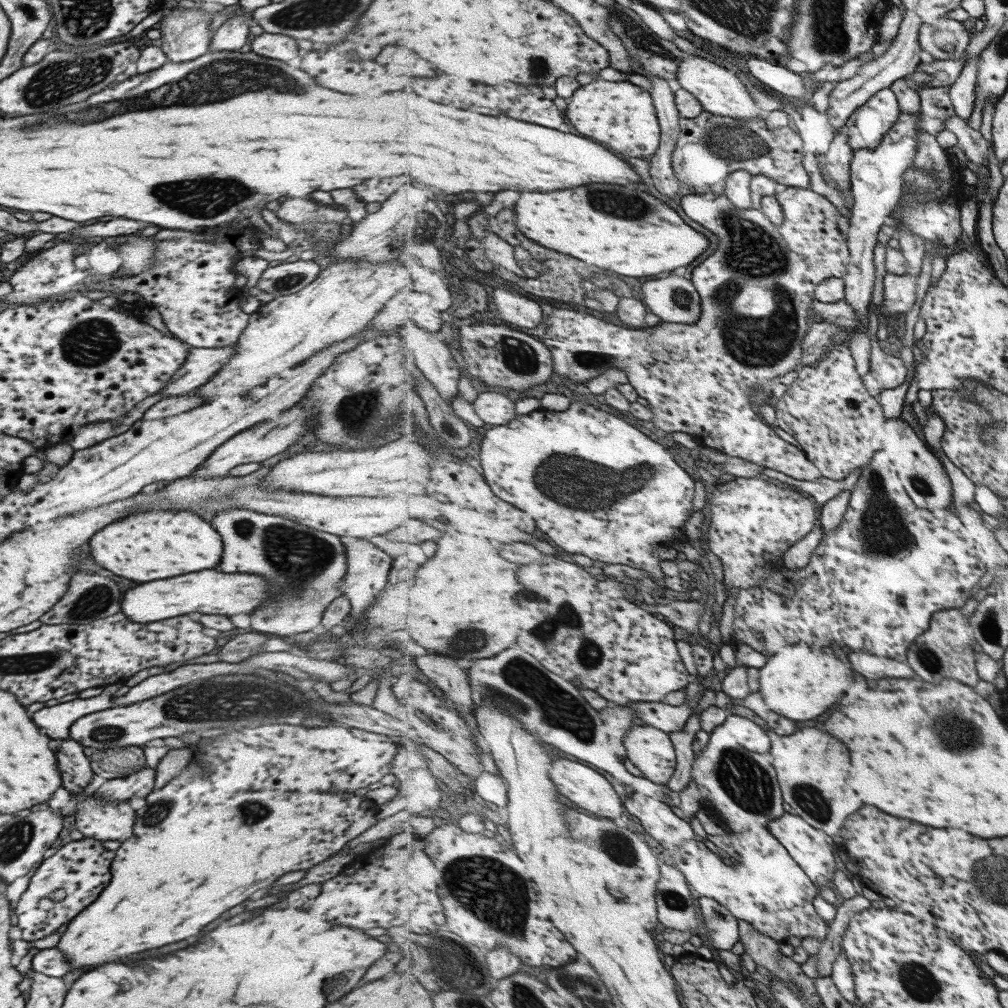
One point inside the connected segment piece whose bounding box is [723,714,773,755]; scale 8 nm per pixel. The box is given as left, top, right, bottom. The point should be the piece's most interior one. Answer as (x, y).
(750, 735)

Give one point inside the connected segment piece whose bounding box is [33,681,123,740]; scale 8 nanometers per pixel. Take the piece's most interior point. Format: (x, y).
(56, 719)

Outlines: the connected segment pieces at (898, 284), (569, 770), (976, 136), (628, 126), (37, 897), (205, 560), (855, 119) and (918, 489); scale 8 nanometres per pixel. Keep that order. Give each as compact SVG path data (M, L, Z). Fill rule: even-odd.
M889 272L884 276L884 293L883 293L883 303L879 306L880 313L882 315L890 315L897 313L909 312L915 302L917 302L917 285L915 282L916 278L913 278L911 275L903 275L900 277L898 274L891 274Z
M559 758L553 763L551 778L558 785L559 792L581 809L592 812L601 818L606 817L624 822L624 813L627 812L624 802L621 800L619 792L613 788L613 784L603 774L599 774L597 768L589 768L585 764Z
M952 116L946 120L946 129L953 132L957 138L957 146L970 154L968 160L983 166L989 164L991 156L994 154L994 142L985 140L985 136L978 130L974 130L967 124L967 120L959 118L959 116Z
M597 80L593 84L581 86L569 106L568 120L579 128L581 134L593 136L599 142L605 142L607 148L621 152L631 158L654 155L662 143L662 127L658 118L657 108L651 98L652 94L637 84L629 81L609 82Z
M83 837L65 843L55 854L42 860L28 880L28 885L14 908L17 916L16 926L21 930L20 938L31 942L64 928L107 886L109 867L113 858L114 852L104 850L100 841ZM61 888L65 891L65 896L61 900L47 898L50 891L55 892Z
M153 510L125 516L95 532L87 545L97 566L135 582L161 580L213 568L221 556L221 540L207 522L195 514L171 510Z
M889 87L857 109L841 132L850 136L850 145L855 151L876 149L898 122L901 113L898 96Z
M897 418L888 419L885 423L885 430L881 430L881 434L889 436L889 446L885 446L887 452L893 454L891 460L895 462L903 462L905 468L899 470L899 476L907 488L907 492L911 492L911 498L915 500L915 504L919 508L927 508L927 510L943 510L949 508L954 502L954 488L952 480L946 470L946 467L940 457L923 442L911 428L911 423Z

